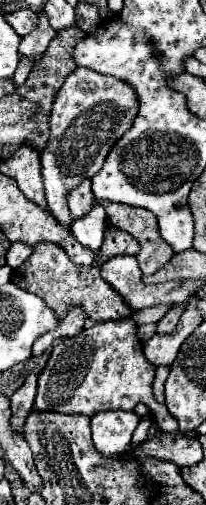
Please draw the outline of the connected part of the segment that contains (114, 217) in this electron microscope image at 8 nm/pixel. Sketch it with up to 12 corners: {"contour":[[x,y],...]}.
{"contour":[[117,202],[103,208],[111,226],[139,242],[135,258],[143,274],[169,262],[149,210]]}

